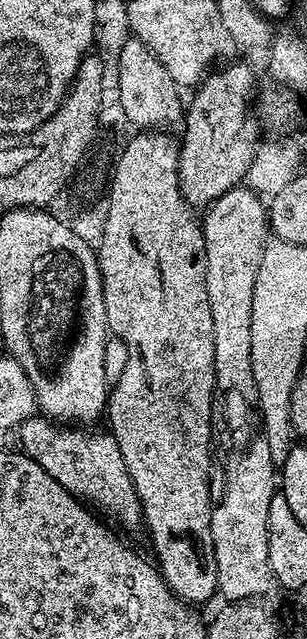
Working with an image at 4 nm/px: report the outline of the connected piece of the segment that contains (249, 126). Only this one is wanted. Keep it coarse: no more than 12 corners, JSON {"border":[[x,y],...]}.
{"border":[[224,64],[186,102],[179,186],[206,207],[259,150],[256,70]]}

